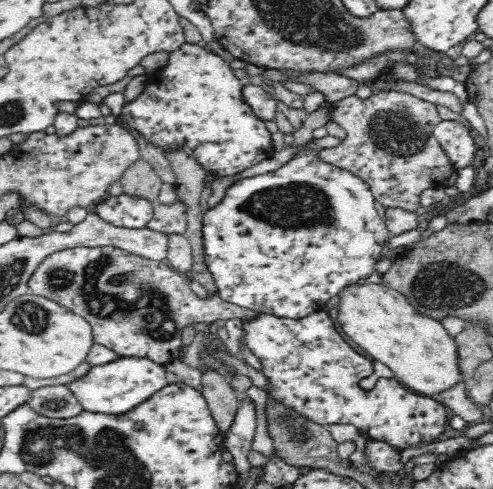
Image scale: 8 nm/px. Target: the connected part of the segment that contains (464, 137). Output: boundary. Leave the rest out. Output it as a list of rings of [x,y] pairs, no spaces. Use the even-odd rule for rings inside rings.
[[[441,120],[435,126],[433,134],[441,143],[455,168],[469,166],[477,149],[474,146],[470,131],[468,131],[468,124],[464,120]]]

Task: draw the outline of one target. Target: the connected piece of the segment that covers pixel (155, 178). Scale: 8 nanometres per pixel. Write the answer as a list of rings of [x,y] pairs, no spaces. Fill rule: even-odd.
[[[144,158],[133,162],[120,178],[124,192],[132,195],[146,196],[146,199],[155,200],[159,197],[164,184],[161,175],[153,167],[153,163]]]

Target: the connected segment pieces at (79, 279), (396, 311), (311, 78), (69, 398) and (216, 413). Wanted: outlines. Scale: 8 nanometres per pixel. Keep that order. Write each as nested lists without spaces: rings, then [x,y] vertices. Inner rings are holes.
[[[75,247],[50,254],[33,274],[29,287],[34,294],[54,300],[82,316],[94,328],[95,344],[100,344],[121,357],[144,358],[162,366],[179,358],[178,352],[182,346],[181,331],[184,326],[199,322],[212,324],[214,321],[226,321],[233,317],[248,322],[260,319],[263,314],[260,310],[226,302],[220,295],[210,294],[207,299],[200,299],[190,289],[189,279],[180,277],[180,274],[165,262],[150,261],[136,254],[104,247]]]
[[[382,284],[350,285],[340,295],[338,324],[344,329],[343,332],[370,356],[389,366],[403,386],[416,393],[431,396],[449,392],[464,383],[457,339],[450,336],[450,332],[444,328],[440,320],[422,314],[422,311],[416,310],[403,294]]]
[[[315,72],[300,78],[299,81],[315,87],[330,103],[342,100],[346,96],[352,96],[355,94],[358,85],[354,79],[332,72]]]
[[[67,385],[45,386],[33,390],[28,401],[40,416],[48,418],[72,418],[84,412]]]
[[[214,371],[203,372],[203,395],[209,403],[211,414],[218,428],[226,434],[233,428],[241,405],[239,396],[224,376]]]

